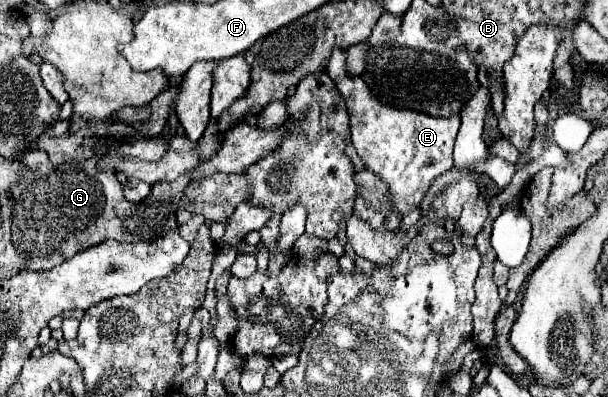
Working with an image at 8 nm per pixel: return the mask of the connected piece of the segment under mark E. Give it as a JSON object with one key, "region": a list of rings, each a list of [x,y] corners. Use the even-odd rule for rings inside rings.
{"region":[[[333,49],[325,71],[335,81],[339,93],[347,101],[347,109],[351,115],[353,147],[365,167],[385,181],[397,213],[407,215],[421,203],[433,179],[453,167],[453,143],[459,131],[459,117],[455,115],[439,119],[421,111],[383,105],[381,101],[377,101],[377,97],[373,97],[361,77],[349,75],[345,61],[347,49]]]}

